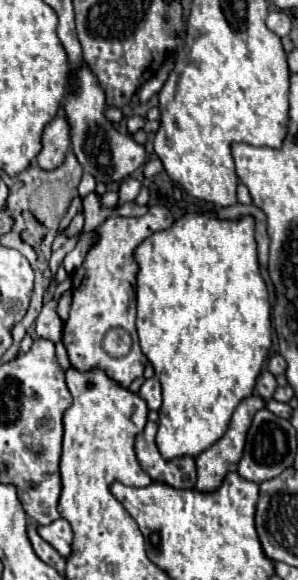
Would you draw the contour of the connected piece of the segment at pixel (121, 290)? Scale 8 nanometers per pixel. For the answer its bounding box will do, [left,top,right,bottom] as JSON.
[63,204,173,386]

